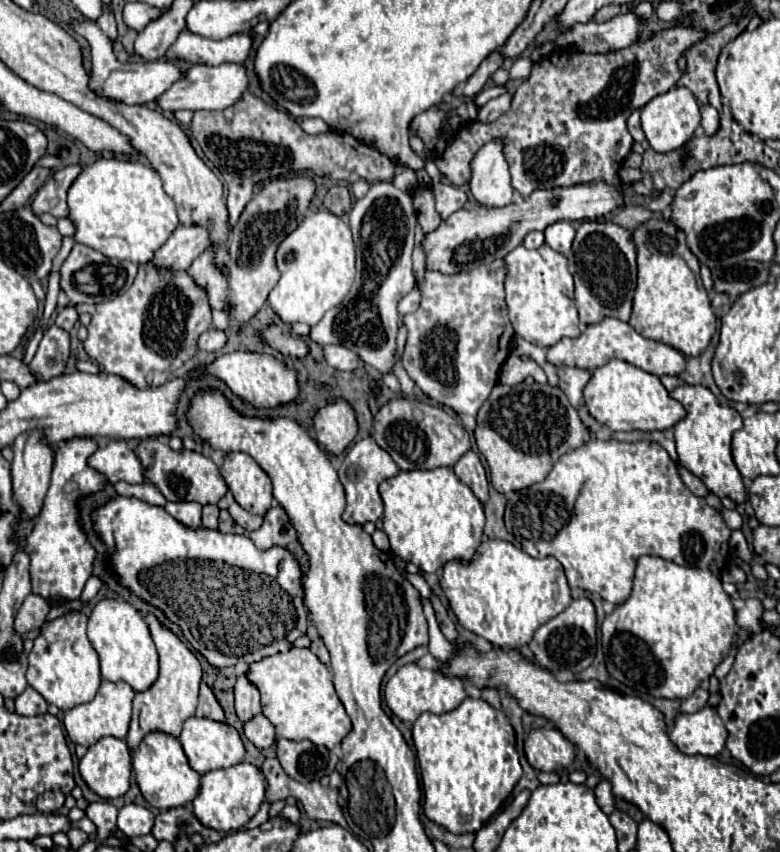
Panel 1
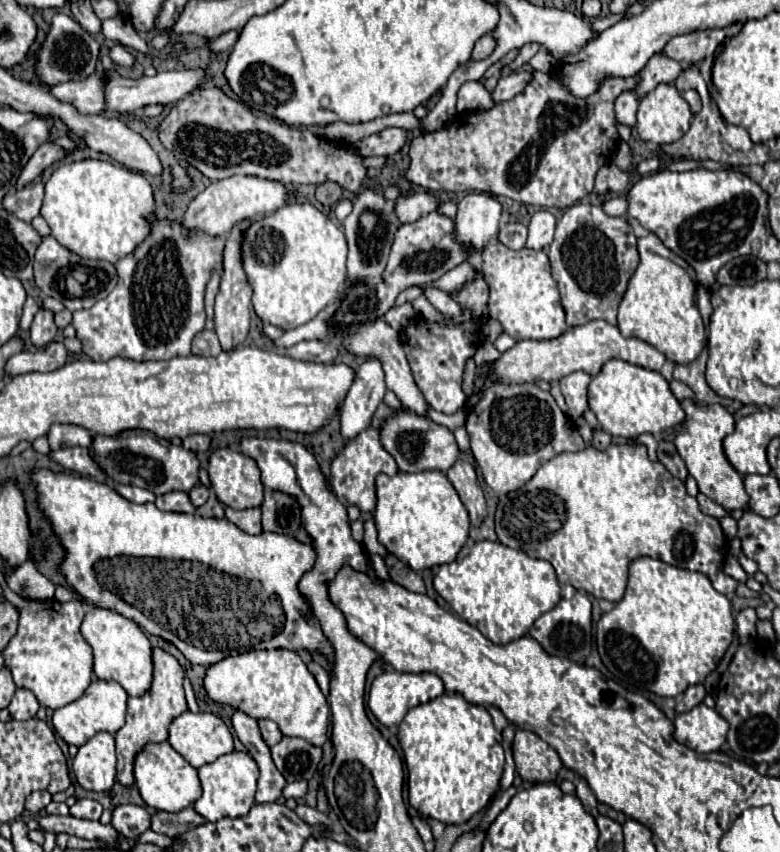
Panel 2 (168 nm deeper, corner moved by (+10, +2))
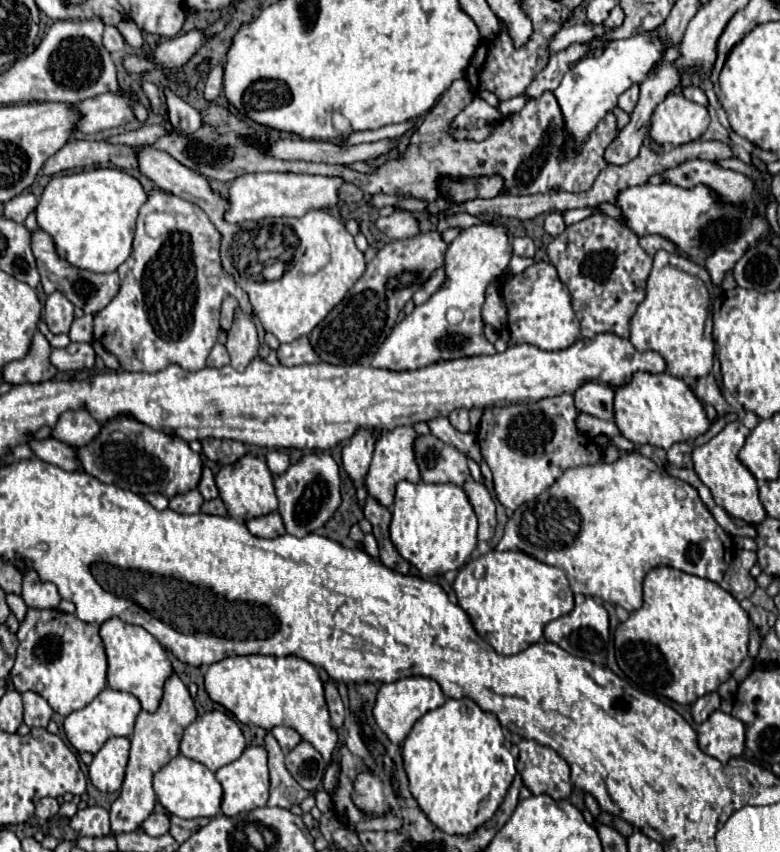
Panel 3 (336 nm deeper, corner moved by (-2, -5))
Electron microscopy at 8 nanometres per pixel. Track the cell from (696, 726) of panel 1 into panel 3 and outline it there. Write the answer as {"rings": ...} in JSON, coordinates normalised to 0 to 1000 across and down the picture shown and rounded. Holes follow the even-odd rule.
{"rings":[[[915,835],[900,851],[895,851],[892,863],[895,877],[926,896],[949,888],[954,881],[954,849],[928,835]]]}

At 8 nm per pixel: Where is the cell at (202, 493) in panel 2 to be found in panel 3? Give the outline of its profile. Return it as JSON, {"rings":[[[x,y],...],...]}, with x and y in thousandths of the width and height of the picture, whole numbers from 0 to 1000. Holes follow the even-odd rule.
{"rings":[[[264,548],[262,555],[259,555],[259,565],[256,565],[256,569],[254,569],[254,576],[259,579],[262,588],[269,588],[269,586],[277,586],[277,583],[279,583],[279,572],[277,572],[274,558],[272,558],[272,553],[269,553],[267,548]]]}

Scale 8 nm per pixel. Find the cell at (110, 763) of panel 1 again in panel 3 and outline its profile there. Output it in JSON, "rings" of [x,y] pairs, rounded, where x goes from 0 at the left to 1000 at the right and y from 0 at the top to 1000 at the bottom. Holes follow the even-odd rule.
{"rings":[[[141,865],[115,896],[115,917],[133,931],[146,931],[156,924],[164,896],[167,870],[159,865]]]}

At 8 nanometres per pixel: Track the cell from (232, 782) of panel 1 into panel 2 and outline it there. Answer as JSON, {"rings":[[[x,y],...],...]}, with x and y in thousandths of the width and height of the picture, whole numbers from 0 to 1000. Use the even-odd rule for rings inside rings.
{"rings":[[[300,880],[295,885],[287,885],[272,897],[262,897],[259,901],[254,901],[254,911],[259,918],[259,934],[249,941],[249,951],[267,965],[277,965],[287,958],[313,958],[326,946],[331,899],[318,883]]]}

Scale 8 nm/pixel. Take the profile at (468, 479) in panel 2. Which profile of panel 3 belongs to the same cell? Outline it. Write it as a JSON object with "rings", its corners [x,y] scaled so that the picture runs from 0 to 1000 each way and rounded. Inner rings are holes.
{"rings":[[[605,560],[595,567],[595,576],[613,607],[613,633],[628,635],[633,630],[633,619],[636,619],[636,593],[631,581],[621,572],[621,567],[608,565]]]}

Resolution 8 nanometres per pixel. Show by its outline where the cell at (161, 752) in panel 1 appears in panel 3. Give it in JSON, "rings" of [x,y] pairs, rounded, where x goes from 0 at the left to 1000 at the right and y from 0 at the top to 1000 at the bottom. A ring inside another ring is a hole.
{"rings":[[[236,886],[223,888],[197,910],[197,928],[205,945],[218,957],[228,957],[233,961],[251,961],[251,959],[272,961],[274,957],[279,957],[285,942],[285,924],[277,917],[274,907],[264,903],[259,896],[251,896]]]}

